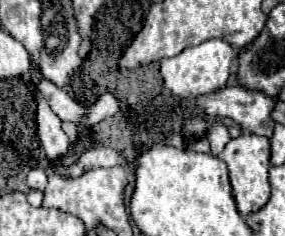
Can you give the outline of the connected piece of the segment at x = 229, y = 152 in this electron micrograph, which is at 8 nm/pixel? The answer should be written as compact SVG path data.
M239 135L237 139L231 139L225 149L217 155L221 161L229 167L229 179L233 187L233 195L237 201L237 209L241 215L249 215L253 211L259 211L269 201L269 139L259 135Z

